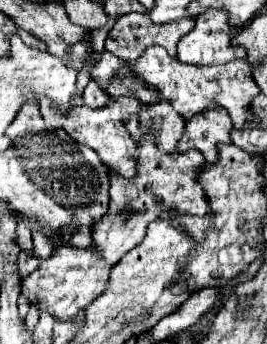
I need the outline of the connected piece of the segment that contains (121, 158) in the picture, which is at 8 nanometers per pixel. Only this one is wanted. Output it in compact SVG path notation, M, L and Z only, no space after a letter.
M47 96L39 98L39 106L41 106L41 114L45 120L49 120L53 126L63 128L73 140L77 140L79 144L85 144L89 148L93 148L101 162L105 166L109 166L111 170L117 170L119 174L123 174L125 178L135 176L135 140L131 138L131 134L127 132L123 118L125 116L133 116L139 112L139 102L137 98L117 98L111 100L107 106L101 106L101 110L93 110L89 106L73 106L71 110L67 110L65 114L59 112L57 104L53 100L49 100Z

